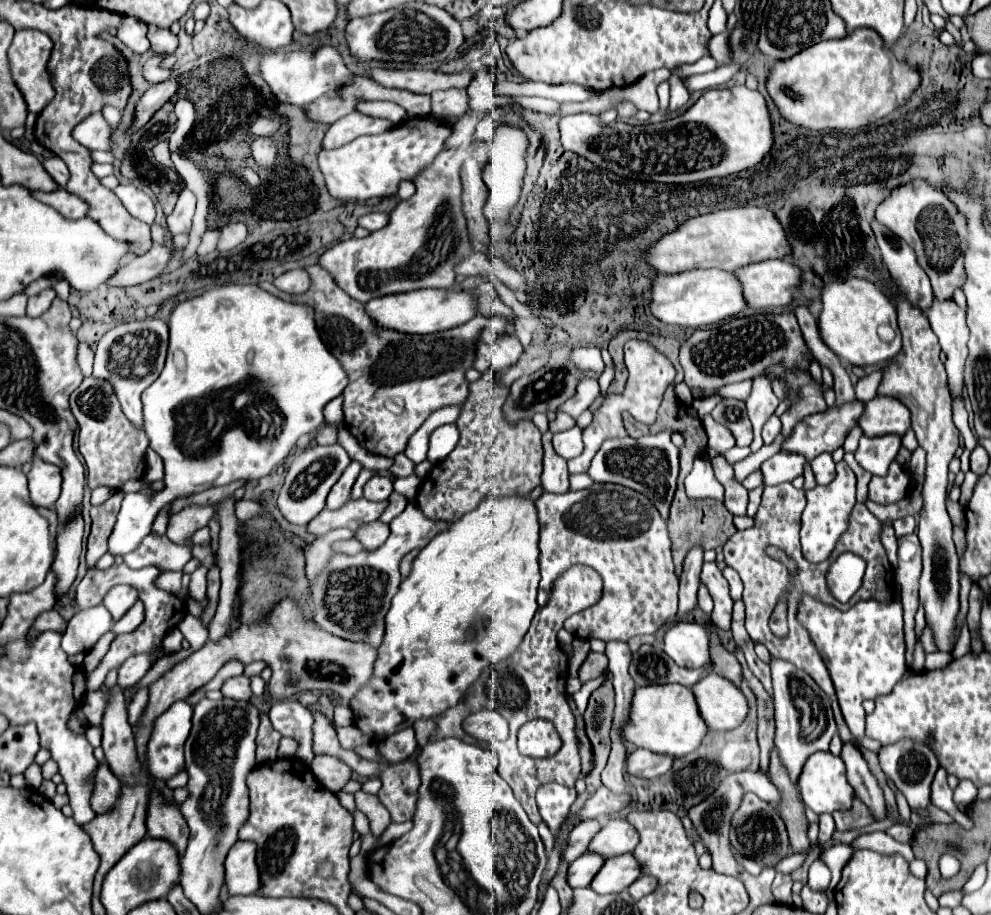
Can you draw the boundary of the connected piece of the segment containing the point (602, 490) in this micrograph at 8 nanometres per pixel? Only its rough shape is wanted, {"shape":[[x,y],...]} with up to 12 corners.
{"shape":[[620,484],[538,500],[538,606],[576,564],[602,598],[576,638],[674,620],[678,578],[654,504]]}

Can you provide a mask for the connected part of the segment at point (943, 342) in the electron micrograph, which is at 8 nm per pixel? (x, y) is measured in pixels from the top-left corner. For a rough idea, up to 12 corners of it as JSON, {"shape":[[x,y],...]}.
{"shape":[[954,298],[926,314],[942,350],[950,392],[964,388],[966,312]]}

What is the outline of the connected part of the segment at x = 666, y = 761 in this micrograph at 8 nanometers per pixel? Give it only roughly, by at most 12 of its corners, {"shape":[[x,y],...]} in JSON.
{"shape":[[636,748],[626,772],[658,778],[672,768],[672,756]]}

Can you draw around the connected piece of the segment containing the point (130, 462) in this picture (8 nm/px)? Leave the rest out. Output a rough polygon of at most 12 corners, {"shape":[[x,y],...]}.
{"shape":[[108,380],[70,396],[88,486],[144,476],[148,438]]}

